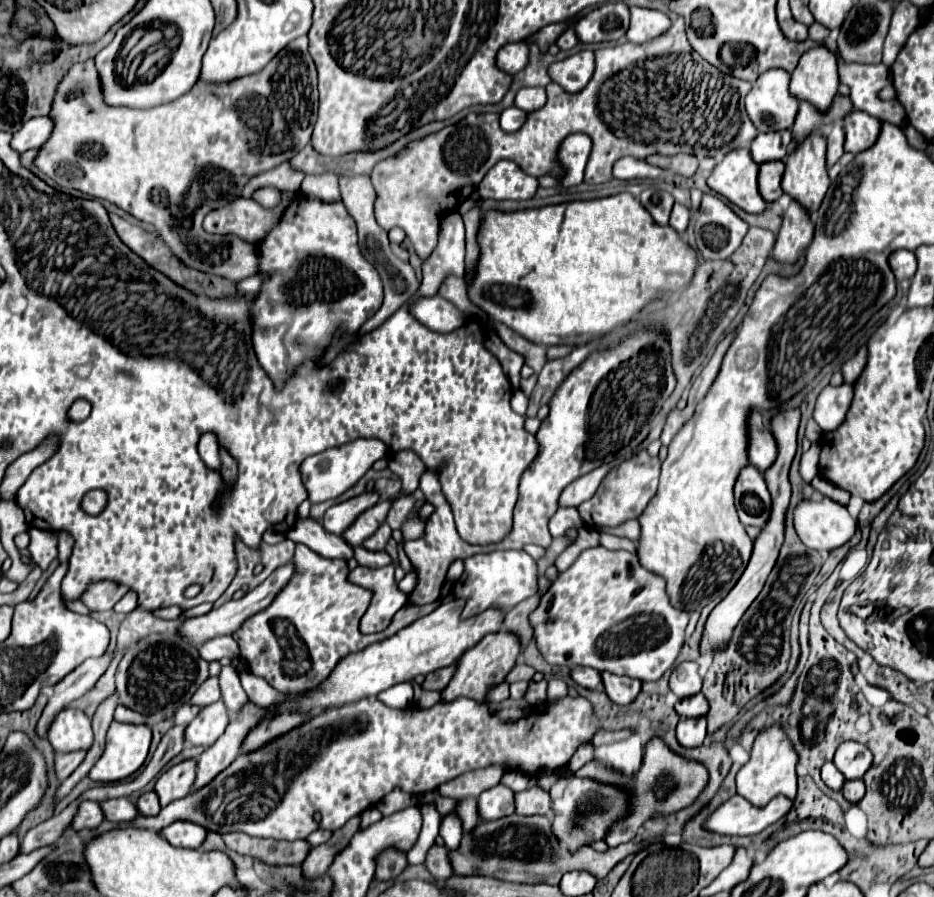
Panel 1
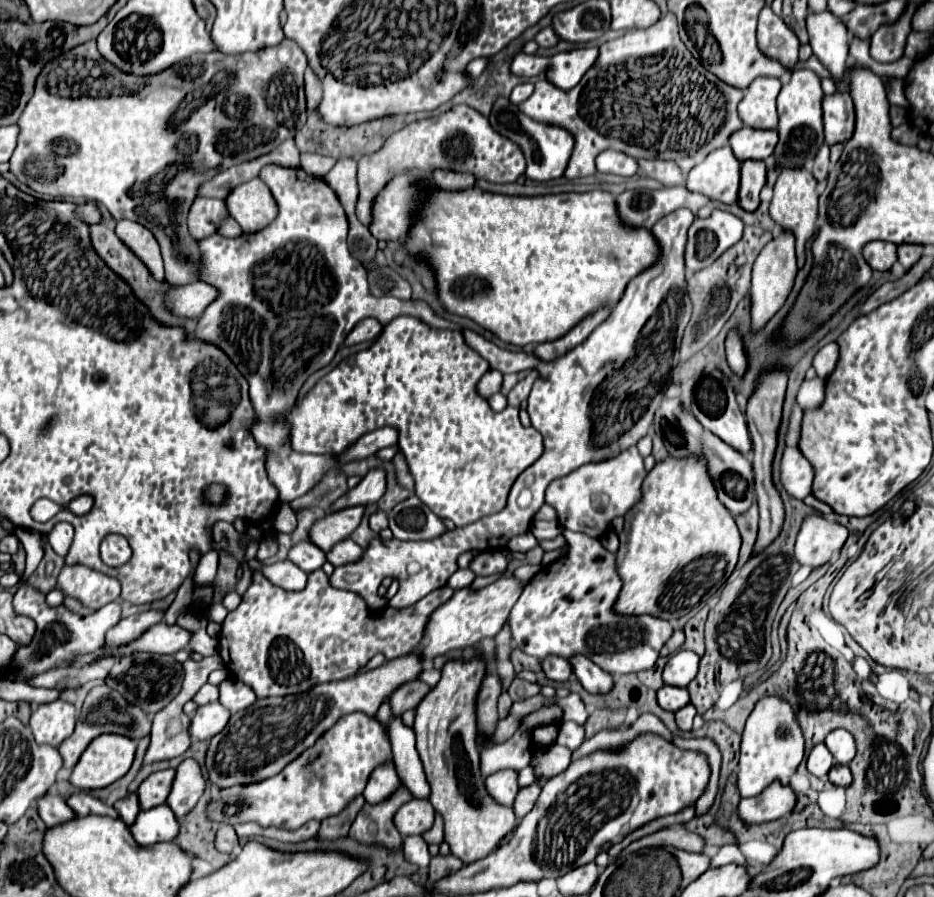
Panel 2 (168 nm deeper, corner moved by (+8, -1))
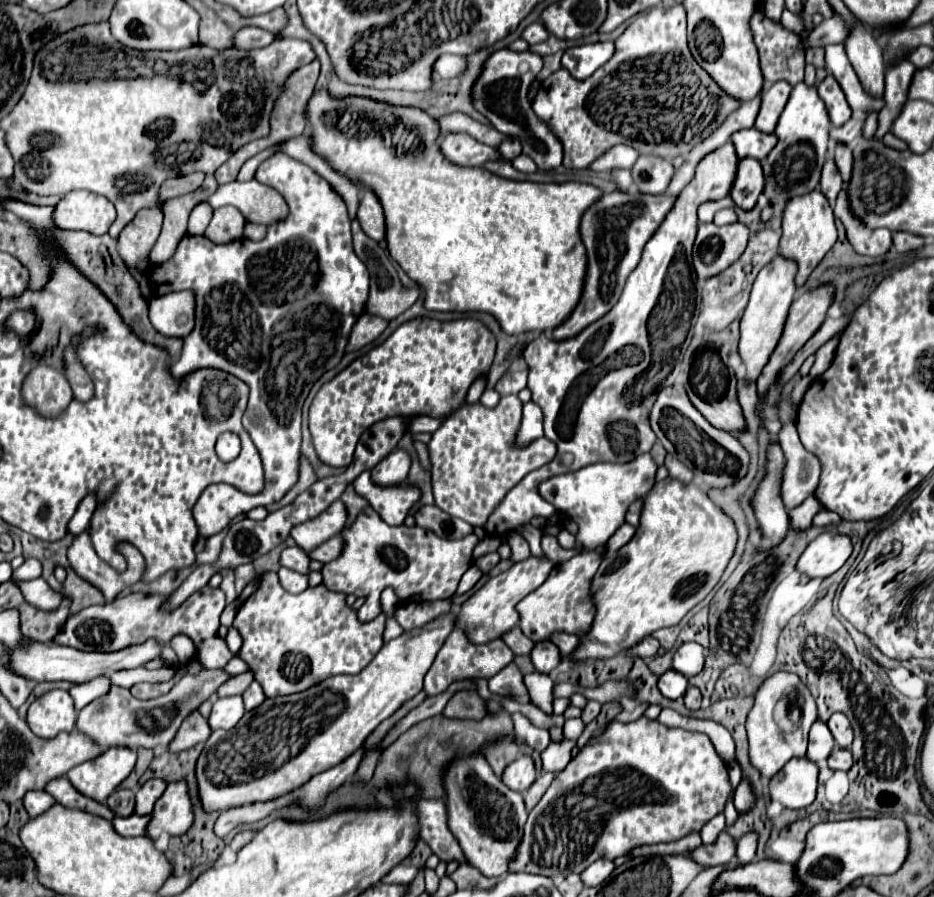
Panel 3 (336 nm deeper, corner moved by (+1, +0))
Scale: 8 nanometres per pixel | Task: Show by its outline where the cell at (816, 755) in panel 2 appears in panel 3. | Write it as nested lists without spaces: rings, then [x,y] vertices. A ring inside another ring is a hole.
[[[815,722],[811,732],[809,732],[809,748],[807,748],[807,760],[819,764],[819,762],[825,762],[831,752],[835,748],[835,742],[833,742],[833,736],[829,732],[829,728],[823,724],[823,722]]]

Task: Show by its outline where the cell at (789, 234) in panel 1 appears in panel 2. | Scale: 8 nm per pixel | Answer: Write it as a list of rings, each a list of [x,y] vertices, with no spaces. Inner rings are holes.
[[[782,231],[774,241],[770,241],[760,251],[760,255],[754,261],[752,285],[750,285],[750,329],[754,333],[764,329],[764,325],[786,303],[786,299],[794,287],[796,273],[798,273],[798,267],[796,267],[796,253],[794,253],[794,235],[790,231]]]

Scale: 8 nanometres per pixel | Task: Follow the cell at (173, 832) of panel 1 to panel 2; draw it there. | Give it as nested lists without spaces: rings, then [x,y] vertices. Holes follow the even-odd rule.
[[[158,805],[150,811],[140,811],[130,833],[138,845],[154,845],[160,841],[172,841],[178,835],[178,819],[166,805]]]

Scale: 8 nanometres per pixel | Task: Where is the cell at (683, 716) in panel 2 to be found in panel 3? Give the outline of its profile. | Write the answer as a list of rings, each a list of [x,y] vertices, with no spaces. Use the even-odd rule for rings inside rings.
[[[693,686],[687,688],[687,692],[685,692],[685,706],[689,710],[699,710],[701,708],[701,692],[697,688],[693,688]]]

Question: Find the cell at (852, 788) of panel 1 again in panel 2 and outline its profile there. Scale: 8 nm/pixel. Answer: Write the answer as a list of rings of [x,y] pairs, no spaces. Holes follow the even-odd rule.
[[[834,765],[830,771],[828,771],[828,777],[834,785],[842,785],[842,787],[848,787],[850,781],[852,781],[852,775],[850,775],[850,769],[848,765]]]

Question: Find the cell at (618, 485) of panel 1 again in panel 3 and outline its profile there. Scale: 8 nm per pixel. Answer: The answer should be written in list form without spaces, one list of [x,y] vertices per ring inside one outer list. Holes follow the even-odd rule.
[[[639,454],[625,464],[591,464],[577,472],[567,472],[541,482],[539,494],[555,506],[557,512],[567,514],[577,522],[579,532],[575,536],[575,550],[587,552],[607,544],[615,530],[625,522],[627,508],[643,498],[655,484],[657,464],[651,454]]]

